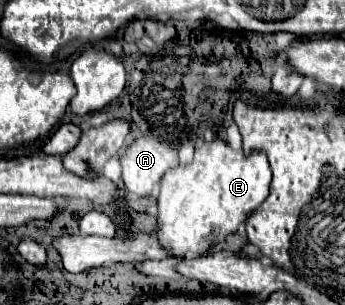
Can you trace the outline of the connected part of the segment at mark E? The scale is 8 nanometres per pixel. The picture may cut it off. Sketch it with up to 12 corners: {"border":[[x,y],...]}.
{"border":[[219,137],[159,191],[161,245],[203,255],[267,199],[263,151]]}

